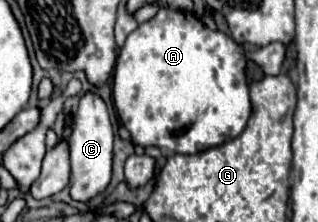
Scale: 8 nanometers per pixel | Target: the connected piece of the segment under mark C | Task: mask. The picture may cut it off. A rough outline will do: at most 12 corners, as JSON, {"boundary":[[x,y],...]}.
{"boundary":[[86,91],[70,137],[76,201],[112,175],[114,131],[100,95]]}

